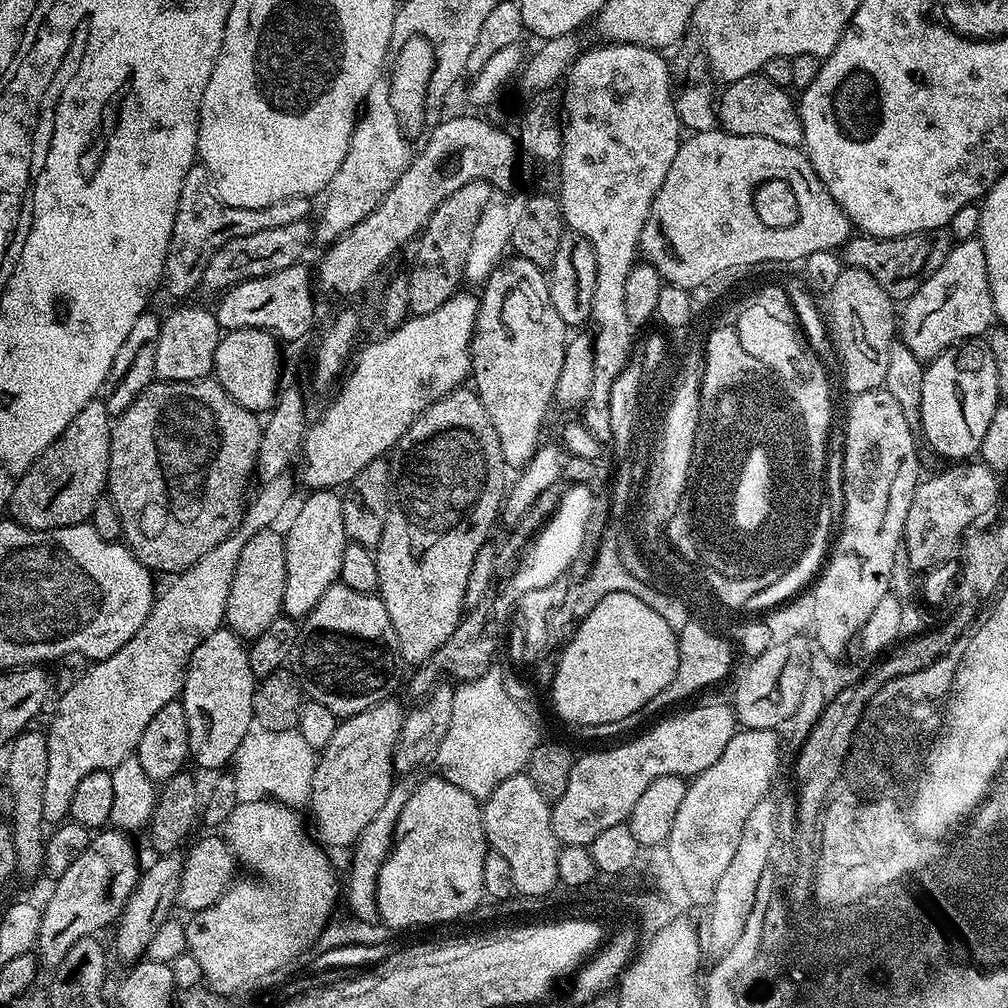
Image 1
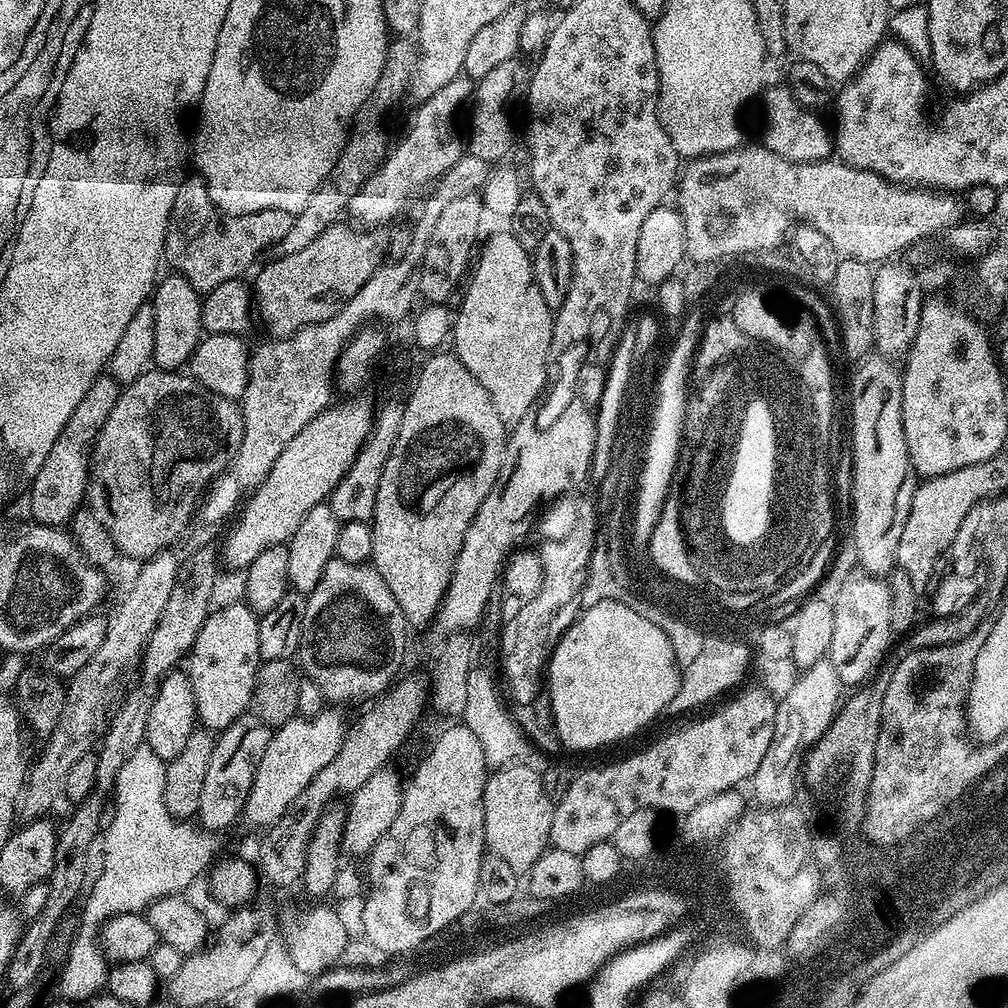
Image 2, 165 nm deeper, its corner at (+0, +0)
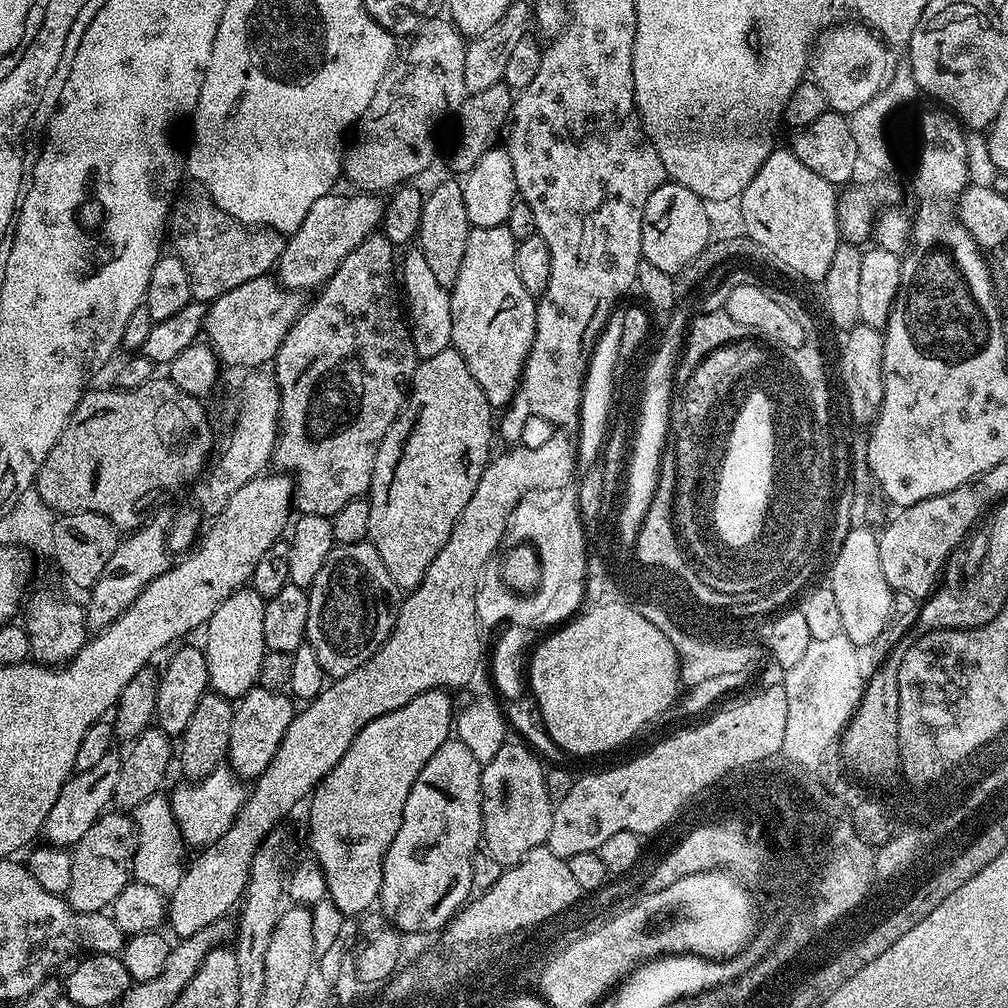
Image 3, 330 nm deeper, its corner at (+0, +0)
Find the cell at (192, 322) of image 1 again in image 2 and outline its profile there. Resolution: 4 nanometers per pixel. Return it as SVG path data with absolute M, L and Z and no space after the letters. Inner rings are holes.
M175 274L161 279L155 285L154 295L150 303L154 306L154 354L152 359L155 367L160 370L180 370L187 365L205 335L202 326L201 293L186 282L186 278Z

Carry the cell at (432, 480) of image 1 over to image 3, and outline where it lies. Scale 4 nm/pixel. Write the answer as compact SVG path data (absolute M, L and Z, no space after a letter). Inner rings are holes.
M449 346L442 354L434 354L434 358L420 360L412 376L406 403L378 446L372 486L366 493L370 506L368 540L378 550L378 558L382 558L382 566L386 566L386 574L390 574L397 588L417 588L422 578L426 578L430 562L438 558L438 550L446 546L458 514L466 510L466 502L470 502L478 478L482 478L493 455L492 436L494 440L494 409L486 402L482 386L474 382L474 374L466 370L462 354Z

